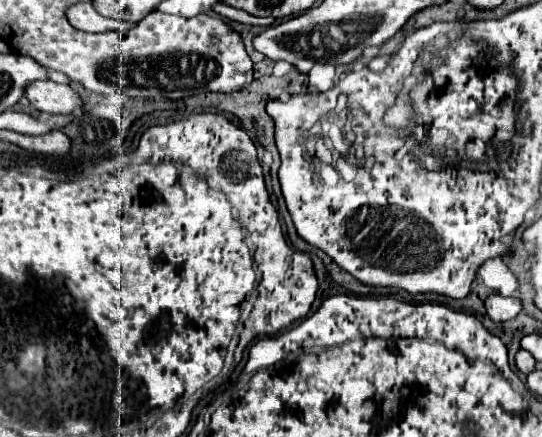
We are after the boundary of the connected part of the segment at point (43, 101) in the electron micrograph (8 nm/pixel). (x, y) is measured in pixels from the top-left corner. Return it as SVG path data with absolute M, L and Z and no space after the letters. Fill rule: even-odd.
M34 80L24 88L24 96L30 100L30 104L34 104L36 110L40 112L48 112L48 114L70 114L76 108L82 106L80 96L68 86L68 84L56 84L52 80Z

